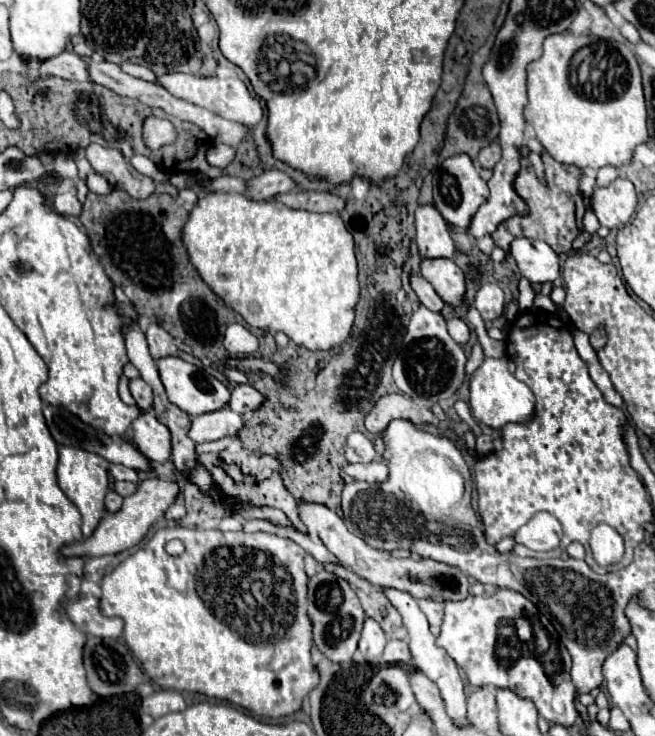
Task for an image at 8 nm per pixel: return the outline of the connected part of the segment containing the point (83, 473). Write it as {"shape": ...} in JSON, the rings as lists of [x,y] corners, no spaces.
{"shape":[[[62,445],[58,447],[58,485],[64,491],[64,495],[78,507],[82,515],[82,533],[84,537],[92,535],[92,529],[100,523],[100,517],[106,513],[104,509],[104,495],[108,491],[108,461],[96,453],[84,451],[80,447]]]}

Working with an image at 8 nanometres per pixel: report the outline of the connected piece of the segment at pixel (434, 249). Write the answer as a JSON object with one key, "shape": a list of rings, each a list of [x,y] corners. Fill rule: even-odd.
{"shape":[[[432,205],[416,209],[416,245],[420,259],[452,259],[456,253],[448,225]]]}

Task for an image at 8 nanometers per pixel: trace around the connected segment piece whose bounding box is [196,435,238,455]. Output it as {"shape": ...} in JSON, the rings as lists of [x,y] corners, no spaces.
{"shape":[[[232,435],[232,437],[224,437],[224,439],[218,439],[218,441],[210,441],[210,443],[200,443],[196,445],[196,453],[220,453],[224,451],[230,443],[236,443],[238,441],[238,435]]]}

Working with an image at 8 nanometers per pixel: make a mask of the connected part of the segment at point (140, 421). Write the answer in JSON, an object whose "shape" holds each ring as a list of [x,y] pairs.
{"shape":[[[144,411],[140,417],[132,421],[134,427],[134,441],[144,457],[154,463],[164,463],[170,459],[172,445],[170,445],[170,431],[162,425],[152,411]]]}

